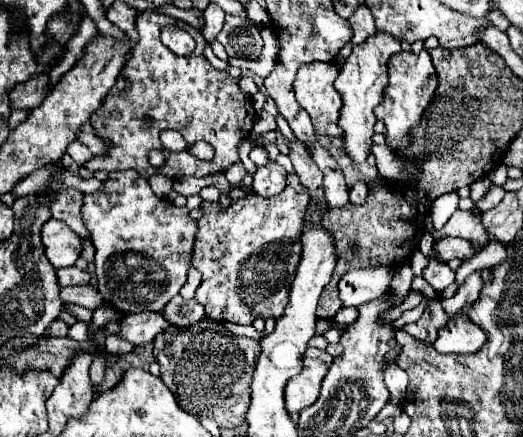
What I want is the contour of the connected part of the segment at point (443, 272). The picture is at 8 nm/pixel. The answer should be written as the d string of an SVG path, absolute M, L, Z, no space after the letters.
M430 262L428 268L424 270L424 278L428 280L428 284L430 284L436 292L442 292L442 290L448 288L450 284L454 284L454 270L452 270L448 264Z

